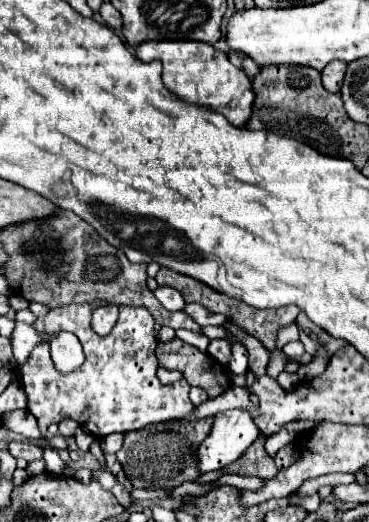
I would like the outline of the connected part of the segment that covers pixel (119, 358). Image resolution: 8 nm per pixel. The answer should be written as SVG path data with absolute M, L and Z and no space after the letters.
M96 301L96 303L80 303L80 305L64 305L50 309L46 315L38 317L34 321L34 329L44 335L52 337L60 331L74 331L78 339L84 343L84 353L86 353L86 365L80 367L80 371L74 371L70 375L60 375L50 359L50 349L48 343L40 343L26 363L18 367L18 381L22 389L26 391L28 397L28 411L38 419L38 429L44 435L52 423L60 423L64 419L78 421L82 427L86 427L94 437L102 439L110 433L122 433L122 431L132 431L146 427L150 423L160 423L160 421L170 421L170 419L186 419L194 413L196 405L188 399L188 381L180 379L176 383L164 385L160 383L156 371L158 371L158 359L154 355L154 317L150 315L148 309L144 307L118 307L120 315L116 325L108 335L98 335L92 331L90 317L98 307L108 305L108 301Z

